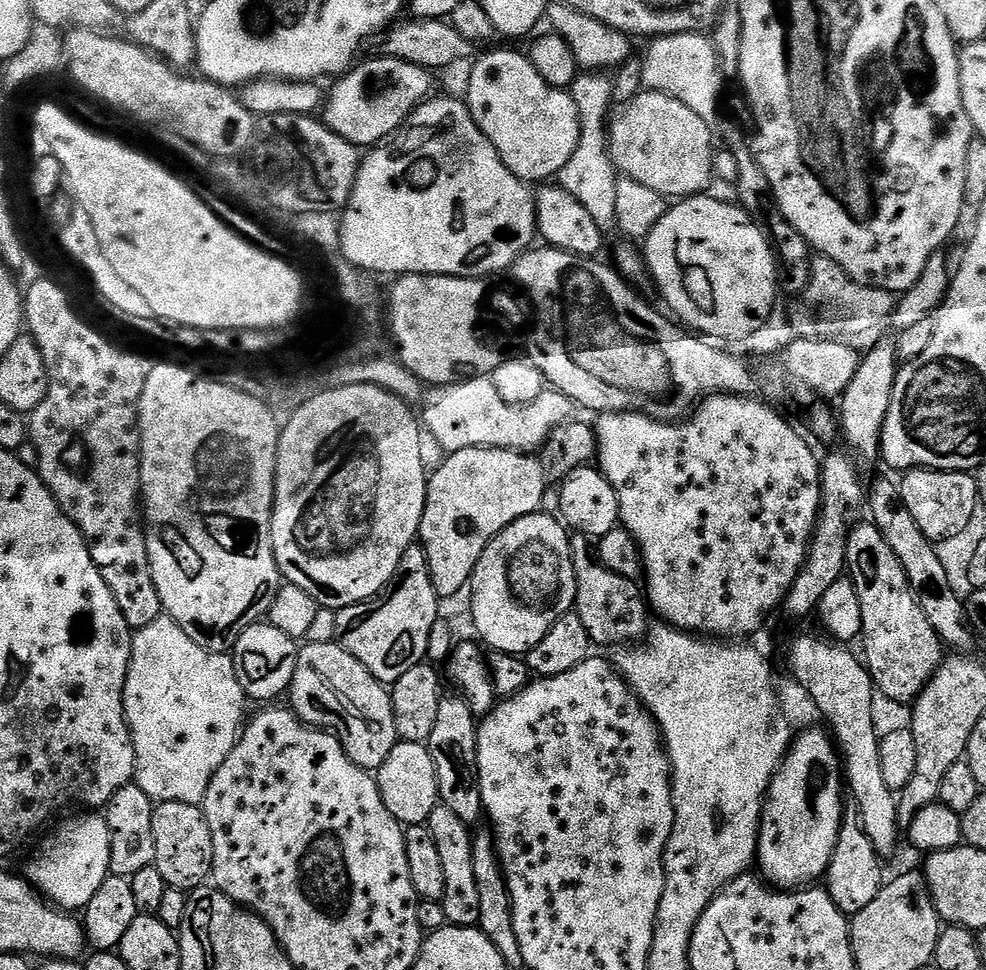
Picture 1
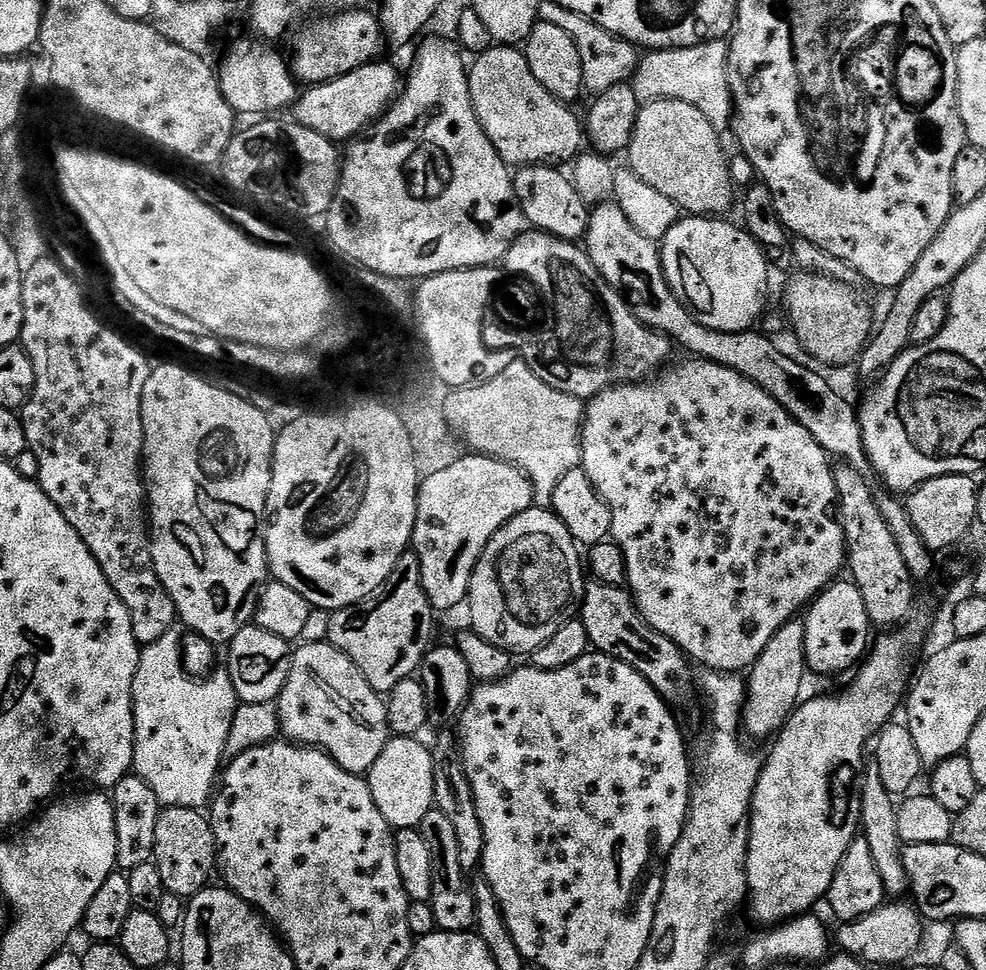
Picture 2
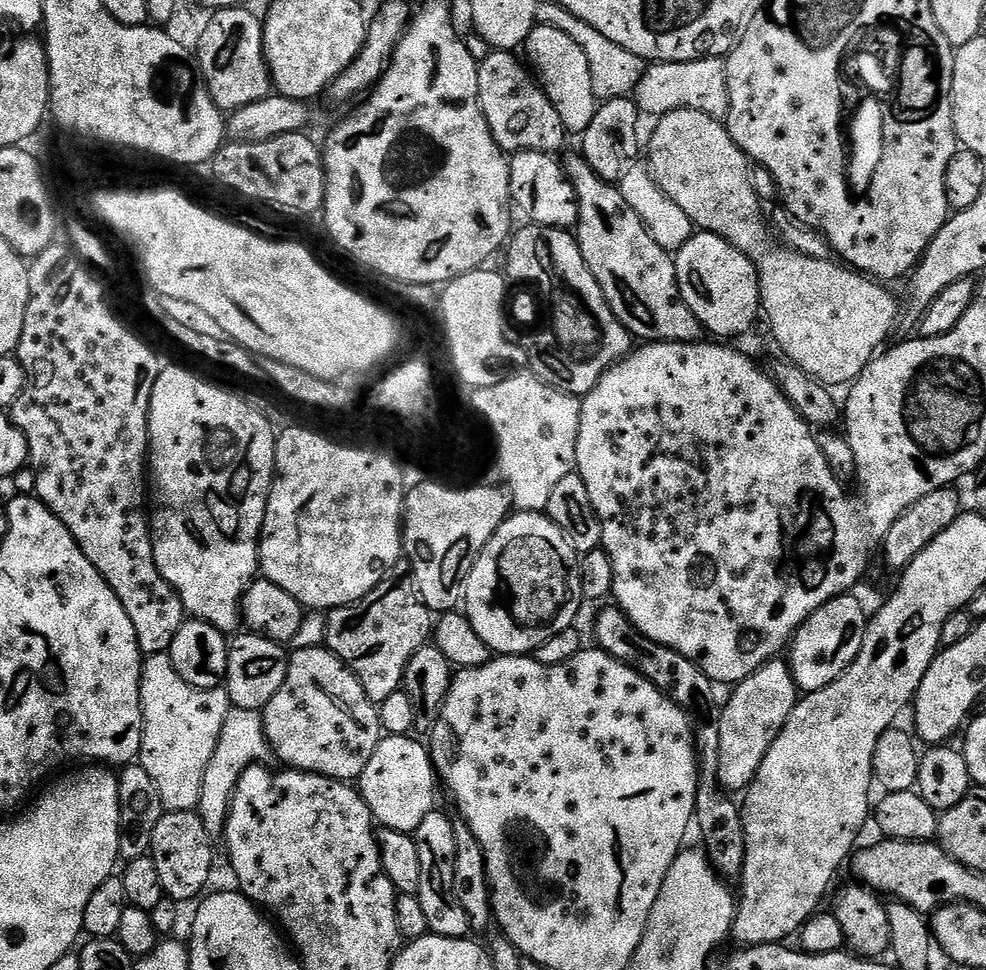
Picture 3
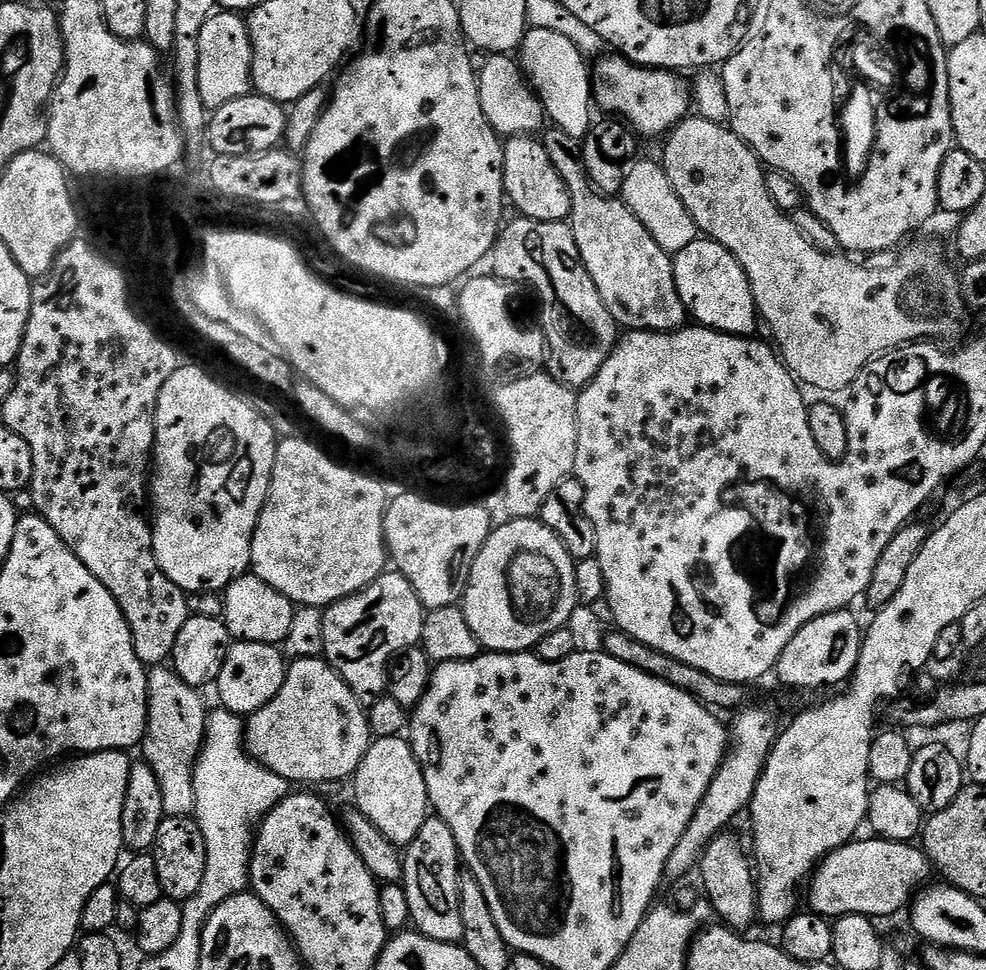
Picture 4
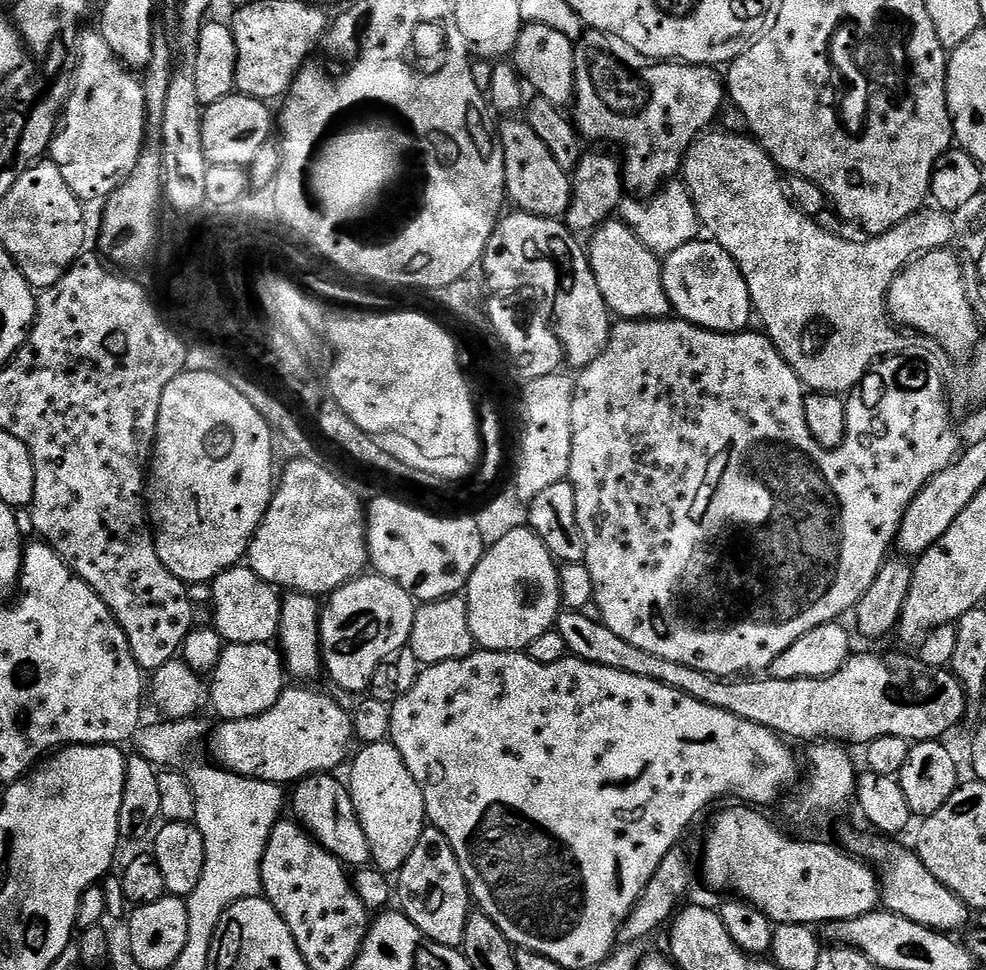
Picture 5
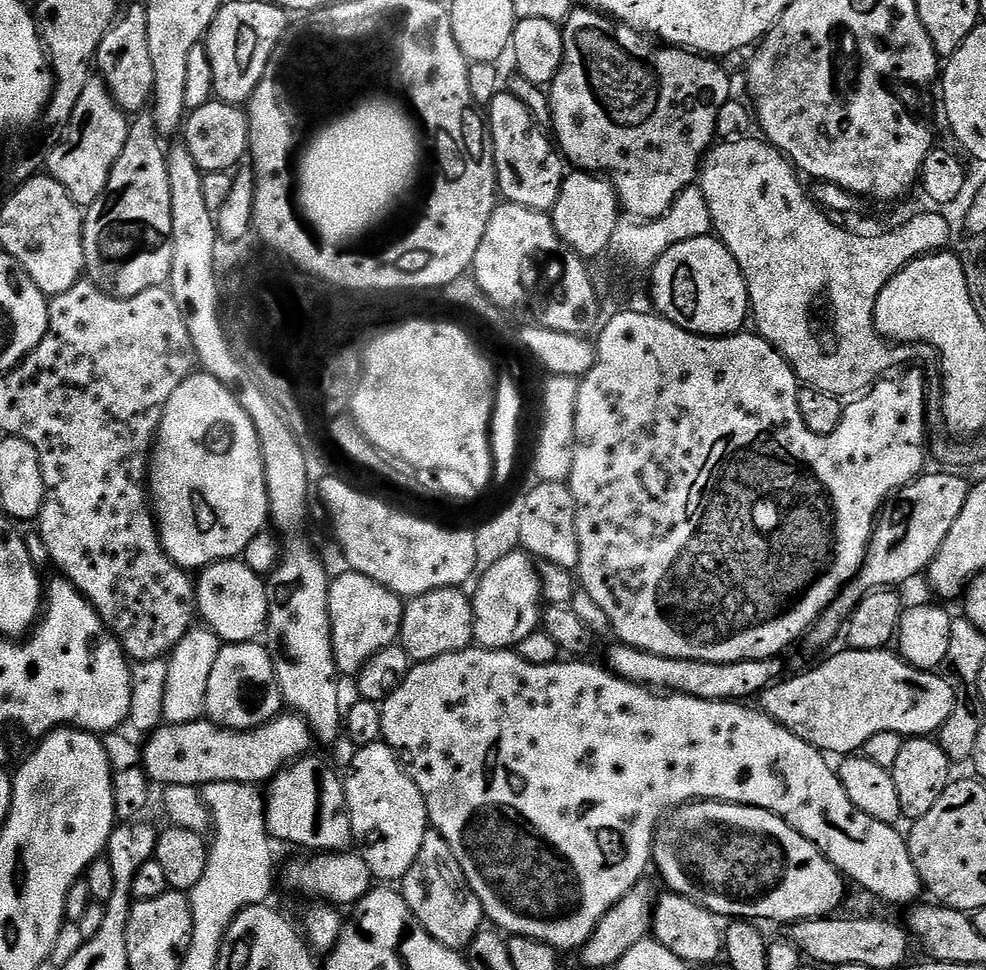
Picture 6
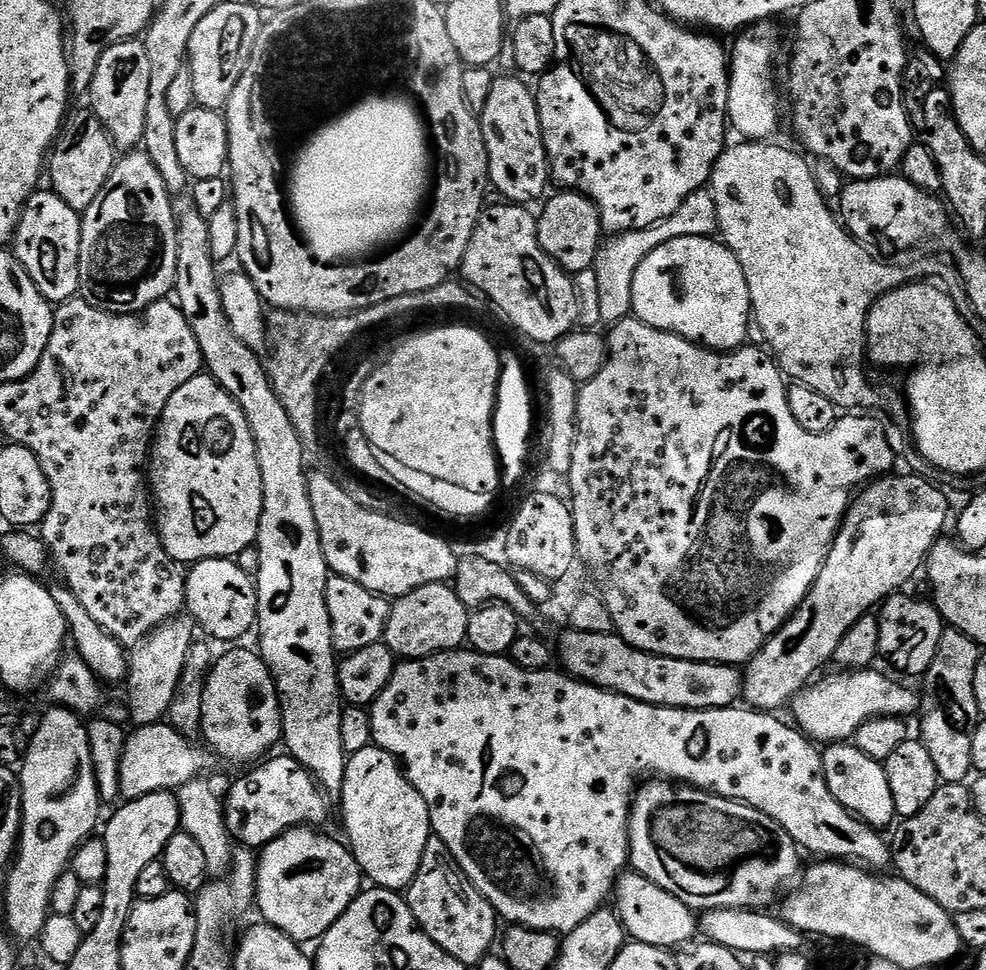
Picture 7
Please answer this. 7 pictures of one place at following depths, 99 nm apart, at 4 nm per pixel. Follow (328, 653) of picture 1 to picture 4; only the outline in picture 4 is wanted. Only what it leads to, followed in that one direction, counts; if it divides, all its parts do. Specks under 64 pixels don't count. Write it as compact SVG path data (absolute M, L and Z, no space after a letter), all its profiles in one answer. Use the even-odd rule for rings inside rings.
M306 657L293 659L287 665L282 690L274 694L266 706L262 706L247 717L244 726L244 746L248 755L266 770L274 770L292 786L312 786L308 784L332 784L335 780L355 777L366 750L372 745L374 737L368 721L365 705L353 694L350 686L323 658Z

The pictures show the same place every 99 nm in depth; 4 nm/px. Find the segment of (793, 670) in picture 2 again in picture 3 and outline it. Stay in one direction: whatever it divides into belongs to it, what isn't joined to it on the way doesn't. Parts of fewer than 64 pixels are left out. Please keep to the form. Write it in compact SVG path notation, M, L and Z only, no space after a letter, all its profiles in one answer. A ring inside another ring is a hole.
M777 658L767 660L731 692L732 697L725 704L723 701L718 712L718 778L721 788L740 794L752 785L762 766L762 758L766 758L770 746L774 746L774 738L782 734L782 726L786 726L796 705L798 689L789 661Z

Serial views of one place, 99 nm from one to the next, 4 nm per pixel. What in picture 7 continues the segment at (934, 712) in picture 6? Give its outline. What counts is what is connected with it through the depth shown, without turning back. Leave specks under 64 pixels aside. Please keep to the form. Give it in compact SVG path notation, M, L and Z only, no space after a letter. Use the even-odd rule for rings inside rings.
M836 670L833 676L828 676L825 680L817 679L809 683L804 691L799 692L796 699L790 705L790 711L794 719L795 727L799 728L809 740L813 742L848 742L853 739L858 730L868 720L873 720L879 716L898 716L908 718L912 711L917 711L918 696L908 688L903 688L896 680L891 680L888 676L883 676L877 670Z

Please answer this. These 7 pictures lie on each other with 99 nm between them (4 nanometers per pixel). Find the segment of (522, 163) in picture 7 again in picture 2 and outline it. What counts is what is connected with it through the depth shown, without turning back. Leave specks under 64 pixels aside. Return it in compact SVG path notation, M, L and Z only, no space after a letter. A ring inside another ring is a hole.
M530 164L521 167L514 176L516 200L520 204L520 209L524 211L525 221L527 221L533 229L541 232L549 232L551 236L557 236L560 240L580 242L588 235L590 205L580 197L571 179L569 179L565 173L563 176L560 171L561 169L559 167L549 166L547 164Z

